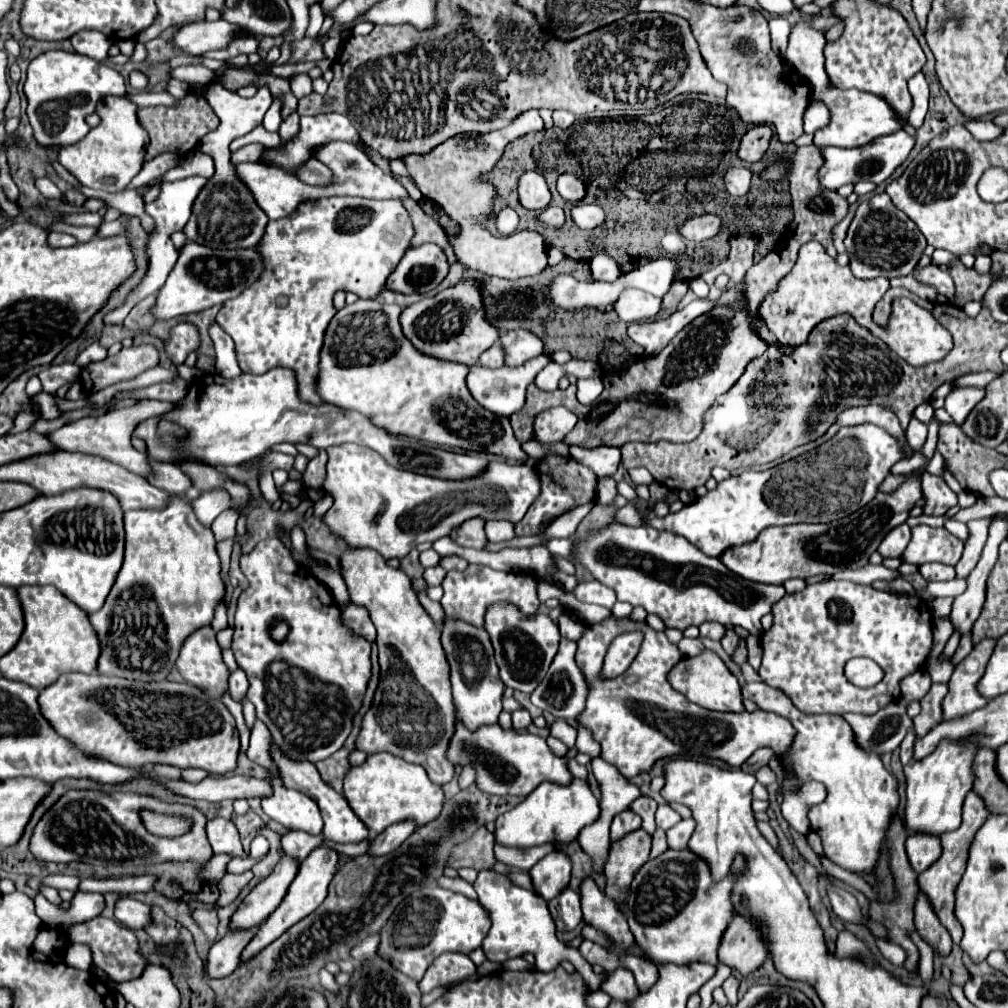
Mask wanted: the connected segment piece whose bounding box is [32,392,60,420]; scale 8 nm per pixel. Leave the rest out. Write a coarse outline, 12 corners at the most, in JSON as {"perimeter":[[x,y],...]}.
{"perimeter":[[50,394],[32,396],[40,404],[44,418],[56,418],[60,412]]}

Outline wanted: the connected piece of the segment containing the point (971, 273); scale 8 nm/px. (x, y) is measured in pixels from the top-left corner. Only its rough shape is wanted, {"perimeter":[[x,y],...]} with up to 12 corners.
{"perimeter":[[960,260],[946,266],[956,284],[952,304],[980,300],[994,282]]}

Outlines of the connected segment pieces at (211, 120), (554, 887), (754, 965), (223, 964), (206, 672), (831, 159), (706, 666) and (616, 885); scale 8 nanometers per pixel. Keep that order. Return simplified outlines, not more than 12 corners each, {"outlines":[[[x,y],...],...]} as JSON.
{"outlines":[[[196,92],[176,108],[138,112],[150,134],[146,160],[184,156],[218,128],[218,116]],[[556,850],[530,870],[546,902],[568,888],[568,856]],[[734,916],[718,960],[748,976],[768,952],[758,928]],[[254,930],[214,942],[204,976],[224,978],[240,966]],[[212,626],[188,636],[176,664],[220,700],[230,670]],[[904,130],[864,148],[818,146],[828,190],[884,182],[910,154]],[[718,654],[682,658],[668,682],[690,702],[744,712],[736,676]],[[642,828],[612,842],[606,890],[624,902],[634,872],[648,860]]]}

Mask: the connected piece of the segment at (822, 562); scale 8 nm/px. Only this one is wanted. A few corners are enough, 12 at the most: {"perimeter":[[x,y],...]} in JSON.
{"perimeter":[[908,476],[832,524],[764,528],[720,560],[762,584],[864,568],[920,496]]}

